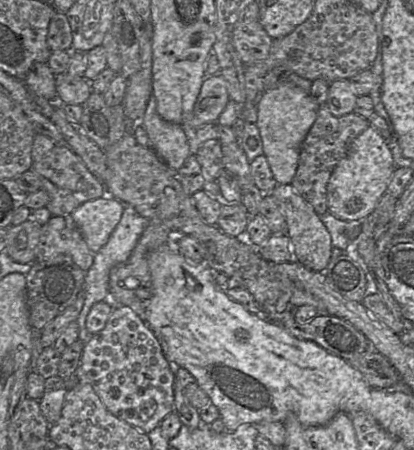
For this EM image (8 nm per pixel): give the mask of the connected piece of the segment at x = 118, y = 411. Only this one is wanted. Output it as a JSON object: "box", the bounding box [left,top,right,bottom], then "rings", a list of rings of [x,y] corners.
{"box":[74,305,175,434],"rings":[[[113,305],[105,327],[84,343],[79,366],[74,375],[89,383],[106,409],[117,418],[148,434],[175,411],[175,367],[166,359],[152,329],[130,307]]]}

